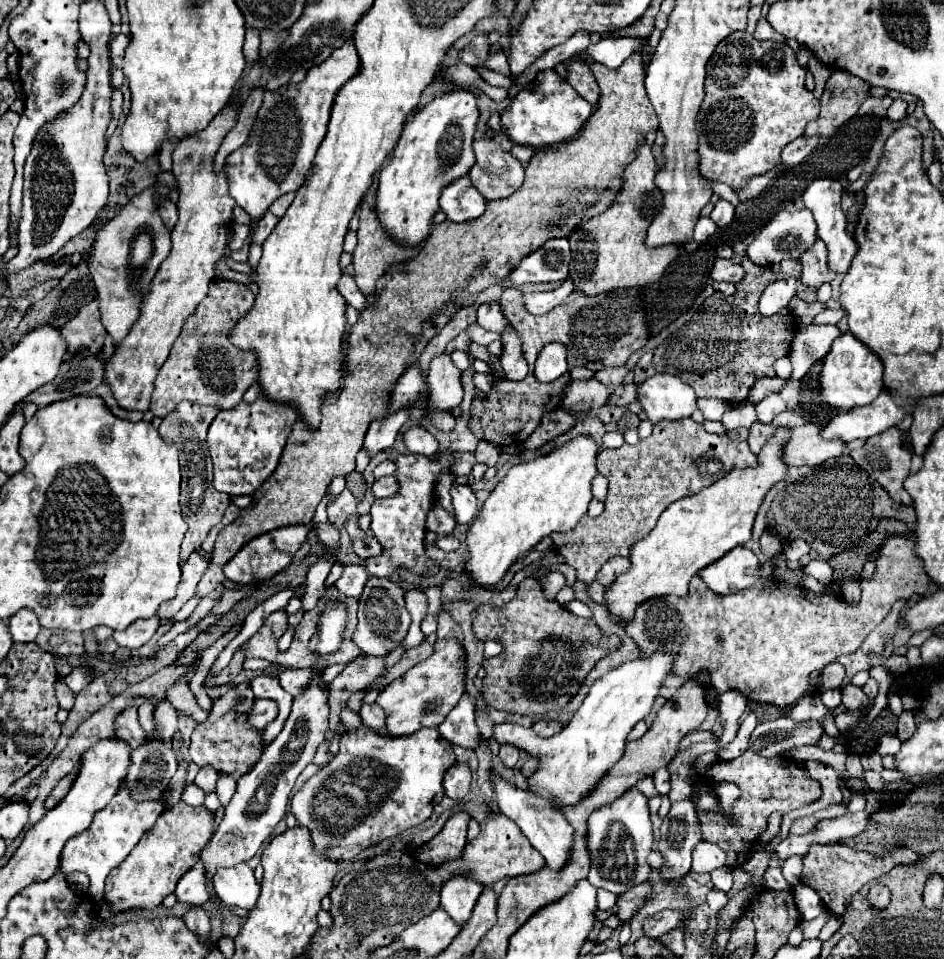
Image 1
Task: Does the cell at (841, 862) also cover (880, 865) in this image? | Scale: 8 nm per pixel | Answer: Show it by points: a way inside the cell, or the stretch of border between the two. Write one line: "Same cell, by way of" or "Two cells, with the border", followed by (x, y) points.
Same cell, by way of (843, 864), (861, 868)

